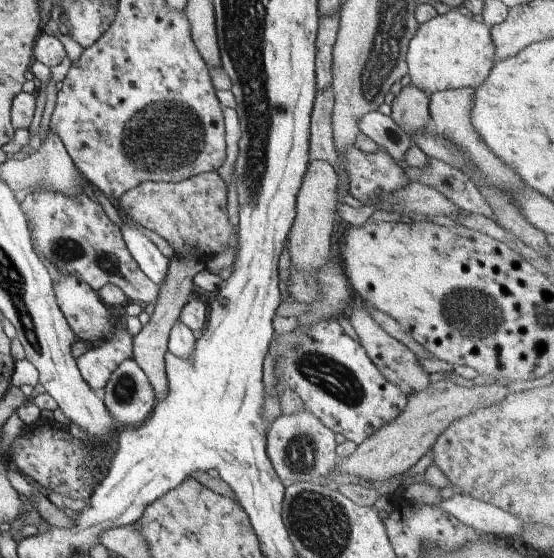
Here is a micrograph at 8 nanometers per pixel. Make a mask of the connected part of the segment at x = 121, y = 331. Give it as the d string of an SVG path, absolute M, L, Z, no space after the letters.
M121 321L116 323L117 329L104 340L104 344L96 343L89 351L77 358L78 368L82 378L94 389L100 390L106 386L106 382L112 373L124 360L133 358L133 336L125 329Z

